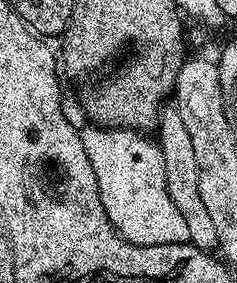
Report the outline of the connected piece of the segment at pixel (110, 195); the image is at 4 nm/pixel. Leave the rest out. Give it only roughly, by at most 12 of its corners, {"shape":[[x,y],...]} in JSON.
{"shape":[[80,129],[101,205],[132,244],[188,244],[158,141]]}

